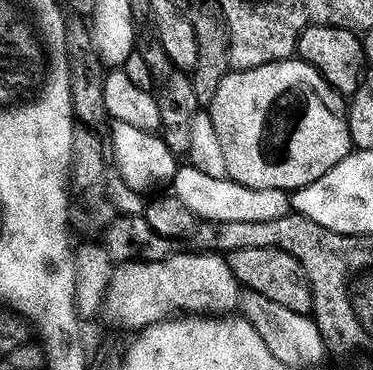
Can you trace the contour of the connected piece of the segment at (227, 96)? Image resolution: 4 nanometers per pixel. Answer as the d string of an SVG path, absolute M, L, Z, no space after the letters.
M298 56L283 58L270 64L262 64L258 68L249 70L232 70L225 74L218 84L218 92L214 92L210 103L210 113L214 120L214 132L218 132L218 140L222 143L222 153L226 155L226 168L228 177L237 182L245 191L248 190L288 190L295 192L301 190L306 184L318 180L318 176L326 176L334 164L338 164L353 149L350 128L348 127L348 107L345 95L340 94L325 80L309 62L302 61Z

